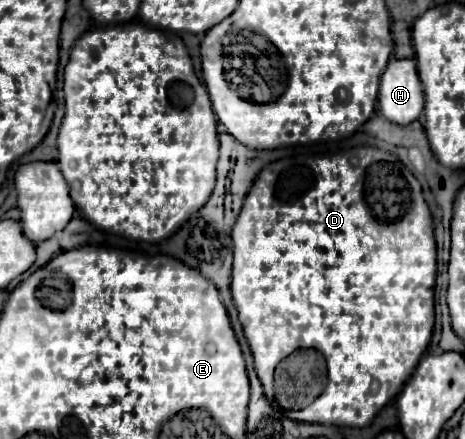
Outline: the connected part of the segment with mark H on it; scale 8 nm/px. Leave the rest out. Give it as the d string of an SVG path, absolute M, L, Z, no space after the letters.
M391 58L379 84L379 106L387 120L407 126L423 110L423 86L413 58Z

